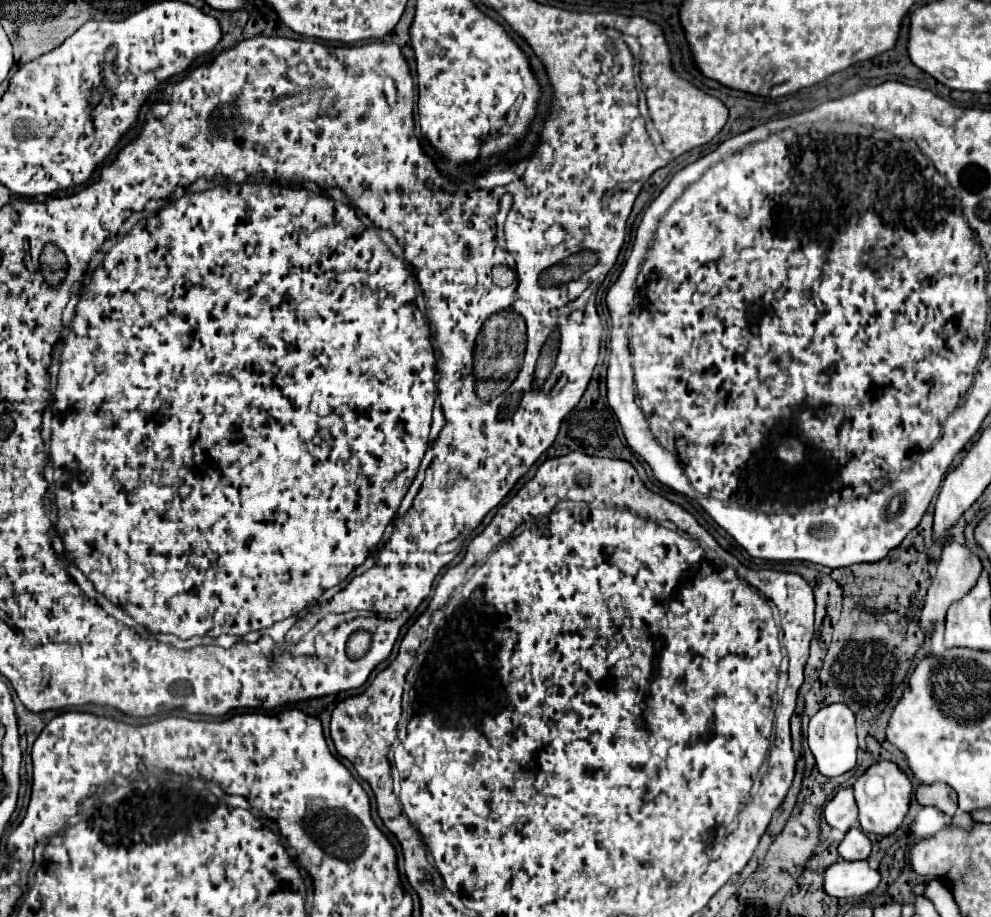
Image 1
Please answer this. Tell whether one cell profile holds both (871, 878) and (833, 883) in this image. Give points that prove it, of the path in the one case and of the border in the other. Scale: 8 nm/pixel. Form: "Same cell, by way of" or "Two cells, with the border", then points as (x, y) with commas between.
Same cell, by way of (852, 882)

